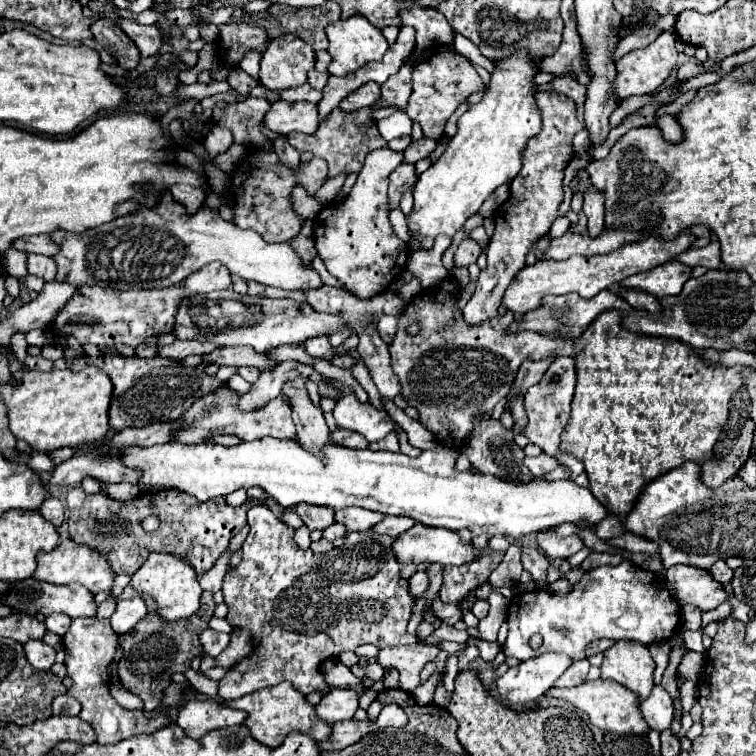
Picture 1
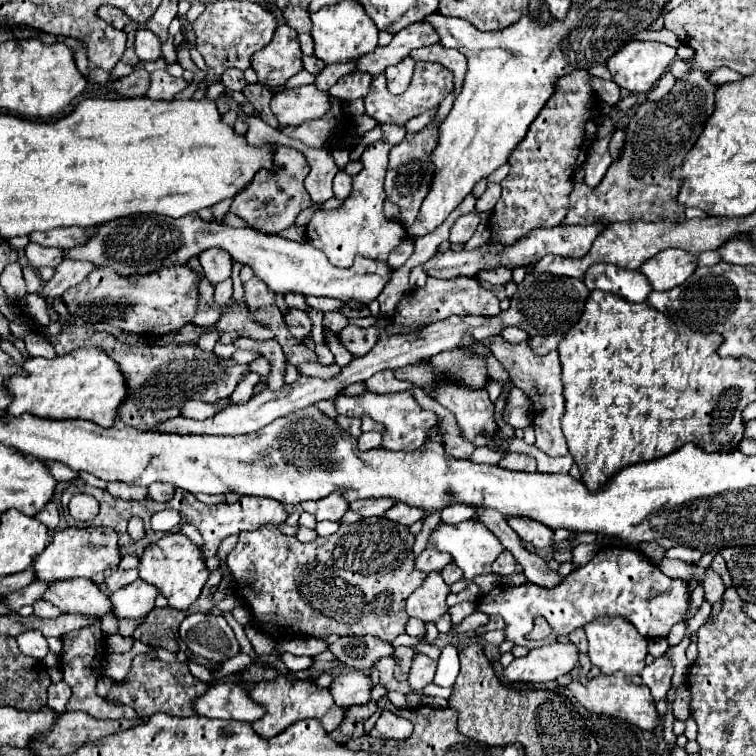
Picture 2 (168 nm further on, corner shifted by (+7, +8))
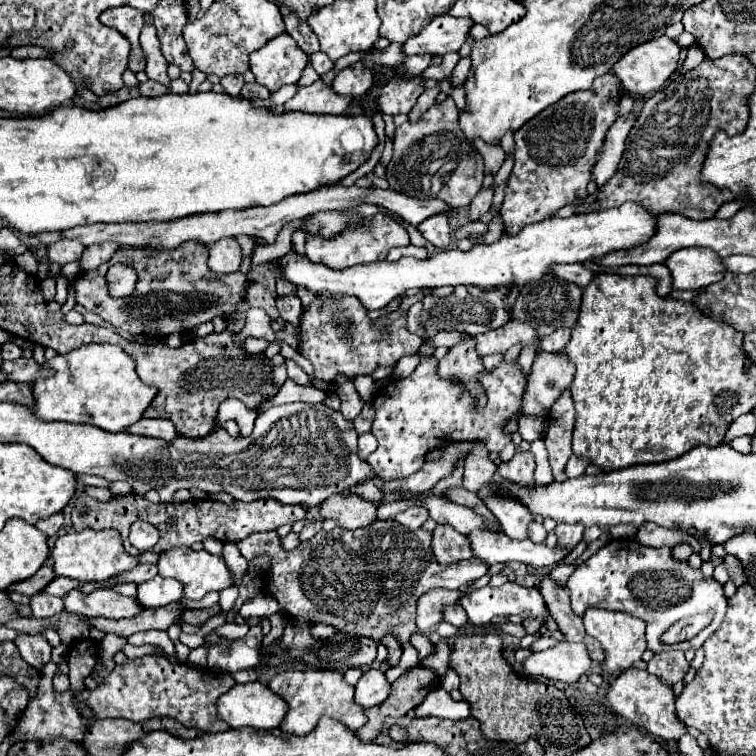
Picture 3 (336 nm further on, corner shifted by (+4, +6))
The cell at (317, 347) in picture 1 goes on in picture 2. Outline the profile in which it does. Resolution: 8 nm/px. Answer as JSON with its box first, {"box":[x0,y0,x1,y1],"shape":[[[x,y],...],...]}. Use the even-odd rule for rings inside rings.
{"box":[285,308,311,340],"shape":[[[289,308],[285,312],[285,322],[289,332],[297,338],[297,340],[305,340],[311,334],[311,320],[307,316],[307,312],[297,310],[297,308]]]}

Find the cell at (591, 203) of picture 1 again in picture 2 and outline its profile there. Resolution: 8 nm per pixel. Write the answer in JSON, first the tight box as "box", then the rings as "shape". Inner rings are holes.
{"box":[585,136,613,188],"shape":[[[611,136],[597,138],[589,148],[587,162],[585,162],[585,184],[589,184],[591,188],[595,188],[603,180],[607,168],[613,162],[613,156],[609,152],[609,142]]]}

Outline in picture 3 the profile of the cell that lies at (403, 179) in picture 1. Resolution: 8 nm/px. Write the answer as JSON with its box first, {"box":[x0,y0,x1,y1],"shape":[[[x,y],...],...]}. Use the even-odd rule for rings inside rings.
{"box":[386,98,484,206],"shape":[[[452,98],[432,106],[416,124],[402,124],[394,136],[394,156],[386,166],[390,190],[414,198],[440,198],[448,206],[468,206],[480,192],[484,178],[480,154],[470,152],[466,138],[458,130],[458,108]]]}

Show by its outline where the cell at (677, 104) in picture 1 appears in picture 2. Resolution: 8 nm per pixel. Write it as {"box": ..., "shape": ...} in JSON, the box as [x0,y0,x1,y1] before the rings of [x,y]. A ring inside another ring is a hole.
{"box":[709,67,744,85],"shape":[[[721,67],[714,71],[710,76],[709,80],[713,82],[713,84],[722,85],[726,82],[735,82],[742,80],[744,76],[734,70],[731,70],[727,67]]]}

